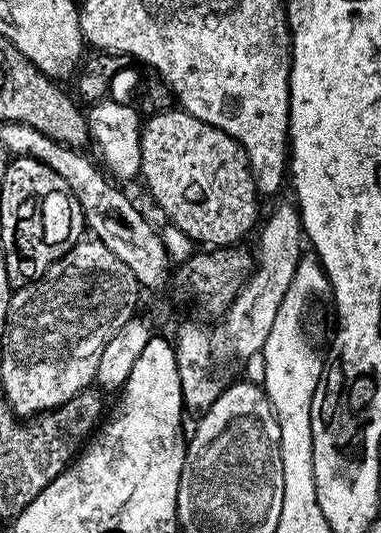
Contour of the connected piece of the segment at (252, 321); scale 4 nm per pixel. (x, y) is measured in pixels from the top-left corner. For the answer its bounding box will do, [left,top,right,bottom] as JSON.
[222,200,303,358]

